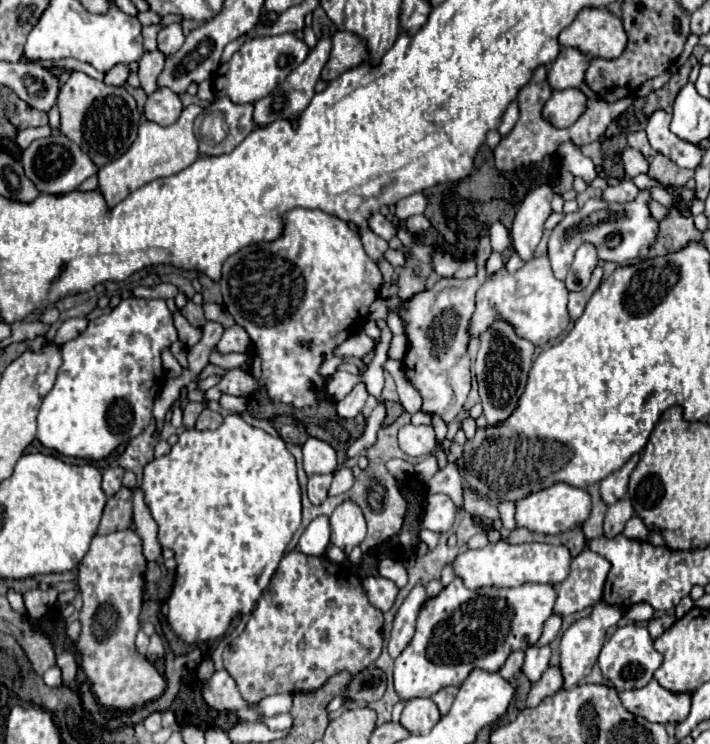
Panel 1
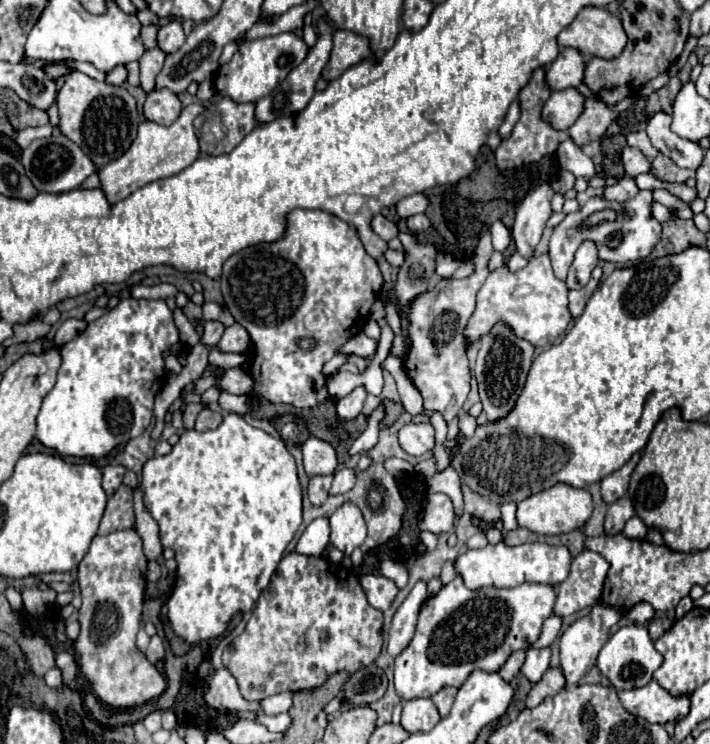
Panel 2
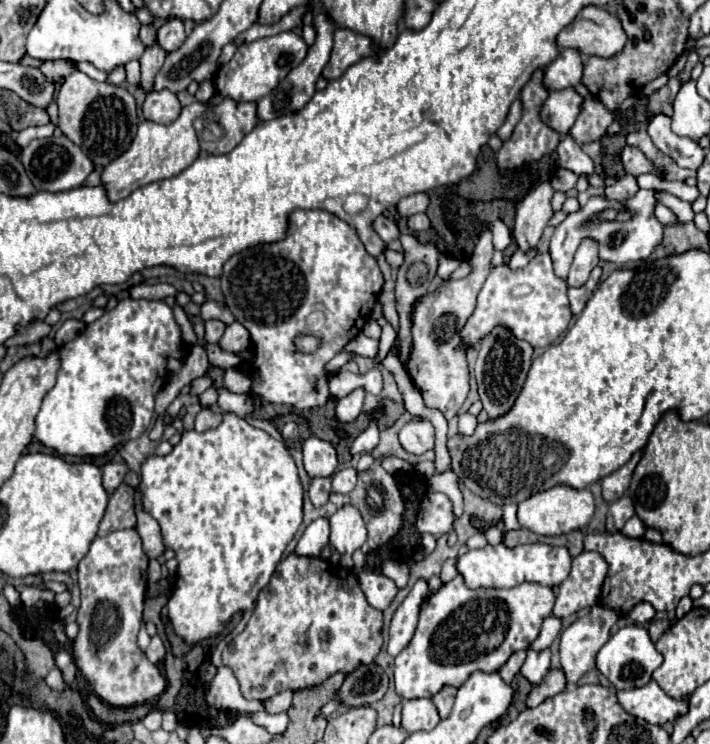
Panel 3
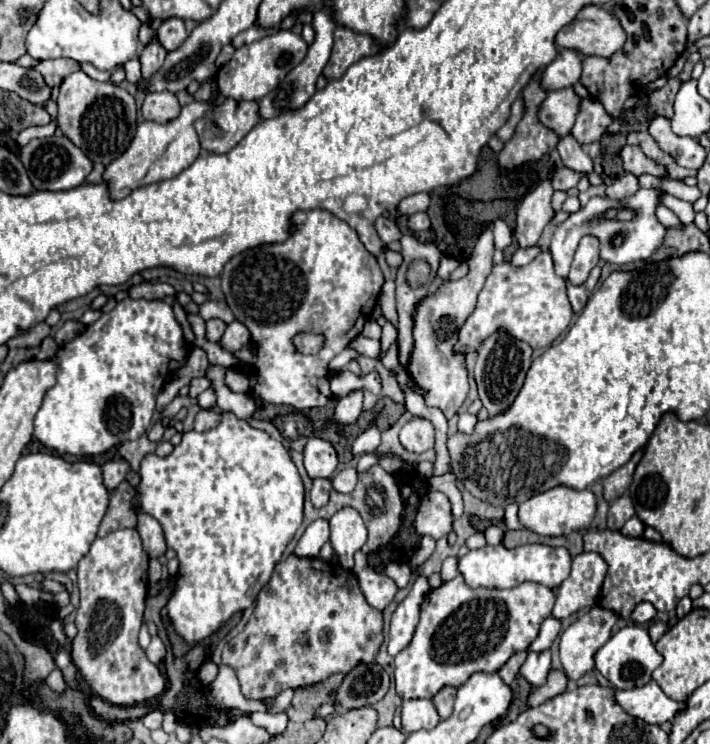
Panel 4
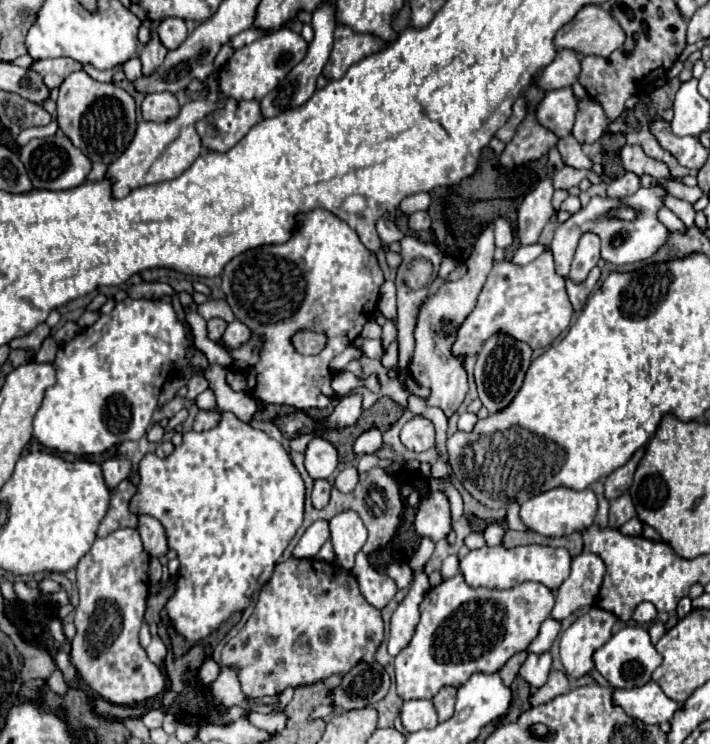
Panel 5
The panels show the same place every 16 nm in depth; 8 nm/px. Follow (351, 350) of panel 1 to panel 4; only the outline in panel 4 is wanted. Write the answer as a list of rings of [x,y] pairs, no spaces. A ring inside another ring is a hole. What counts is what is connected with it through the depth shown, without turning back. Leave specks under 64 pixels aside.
[[[356,336],[352,342],[350,342],[350,348],[356,350],[360,356],[370,356],[370,358],[378,358],[380,354],[380,340],[372,340],[372,338],[366,338],[366,336]]]

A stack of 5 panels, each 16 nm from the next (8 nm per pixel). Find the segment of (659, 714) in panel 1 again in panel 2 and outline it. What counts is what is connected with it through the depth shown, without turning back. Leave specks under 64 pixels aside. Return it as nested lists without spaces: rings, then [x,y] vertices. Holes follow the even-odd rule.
[[[652,680],[644,688],[618,692],[618,696],[622,706],[630,714],[646,718],[648,722],[678,722],[690,712],[690,694],[672,696],[656,680]]]

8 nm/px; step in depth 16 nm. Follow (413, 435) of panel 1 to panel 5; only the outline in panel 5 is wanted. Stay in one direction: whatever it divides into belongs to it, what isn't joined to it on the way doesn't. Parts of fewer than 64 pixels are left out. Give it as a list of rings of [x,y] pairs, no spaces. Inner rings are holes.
[[[414,416],[410,422],[404,424],[400,440],[412,452],[424,452],[428,448],[434,448],[434,426],[430,420]]]

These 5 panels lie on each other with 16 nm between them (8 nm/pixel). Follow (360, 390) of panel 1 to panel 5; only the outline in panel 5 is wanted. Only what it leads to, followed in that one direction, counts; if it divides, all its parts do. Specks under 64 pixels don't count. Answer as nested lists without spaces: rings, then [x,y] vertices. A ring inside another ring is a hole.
[[[350,394],[338,400],[332,416],[328,418],[328,426],[350,426],[354,424],[362,414],[362,396],[360,394]]]

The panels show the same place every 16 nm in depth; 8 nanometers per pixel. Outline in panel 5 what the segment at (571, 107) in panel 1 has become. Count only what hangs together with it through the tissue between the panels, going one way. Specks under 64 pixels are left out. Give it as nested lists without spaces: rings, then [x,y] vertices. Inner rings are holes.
[[[560,88],[544,96],[544,100],[538,104],[536,118],[542,126],[552,130],[556,136],[566,138],[572,130],[576,112],[578,112],[576,94],[572,92],[572,88]]]

